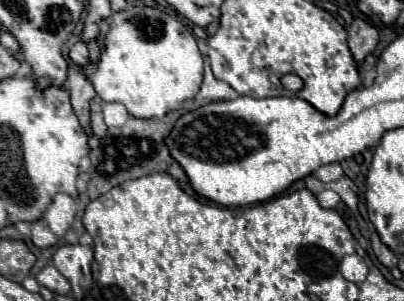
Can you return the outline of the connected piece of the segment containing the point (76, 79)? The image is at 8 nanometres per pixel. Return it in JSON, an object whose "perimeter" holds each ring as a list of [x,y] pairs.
{"perimeter":[[[72,65],[68,69],[68,83],[66,83],[66,91],[70,95],[70,103],[72,109],[82,125],[82,129],[86,131],[88,137],[92,137],[92,129],[90,129],[90,107],[88,101],[96,97],[96,93],[92,91],[92,85],[88,83],[88,79],[84,79],[84,73],[80,71],[80,67]]]}

